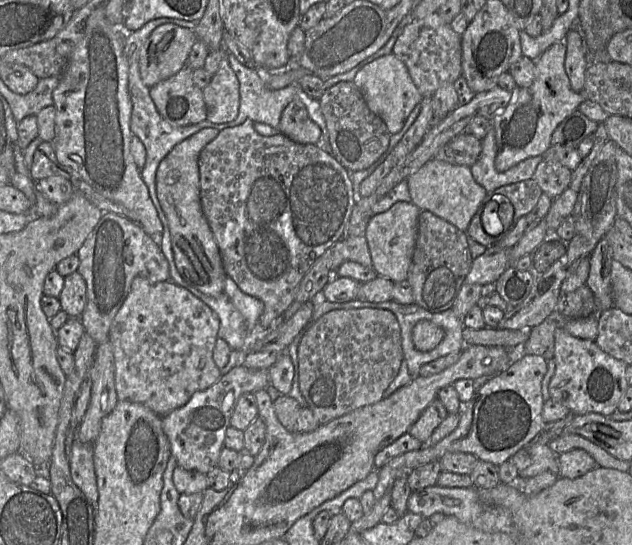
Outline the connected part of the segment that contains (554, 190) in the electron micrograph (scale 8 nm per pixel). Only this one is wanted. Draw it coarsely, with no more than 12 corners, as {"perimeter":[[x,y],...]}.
{"perimeter":[[543,160],[533,178],[555,199],[570,186],[572,171]]}

